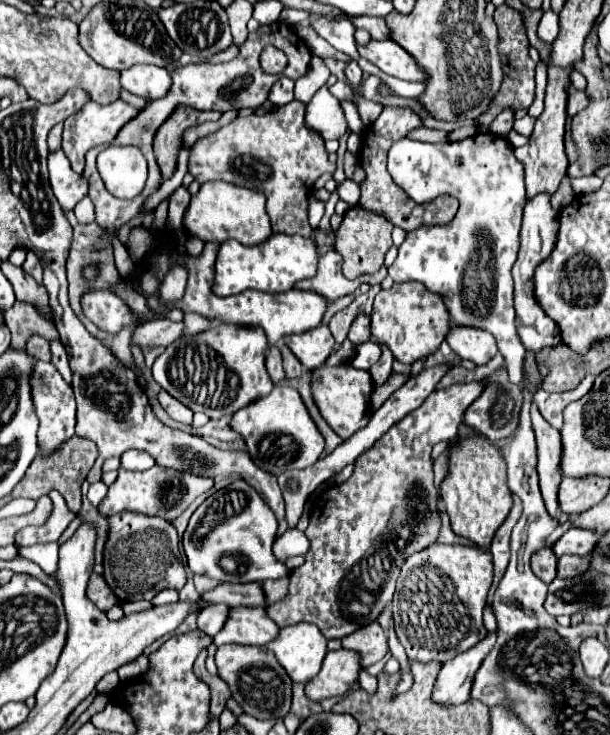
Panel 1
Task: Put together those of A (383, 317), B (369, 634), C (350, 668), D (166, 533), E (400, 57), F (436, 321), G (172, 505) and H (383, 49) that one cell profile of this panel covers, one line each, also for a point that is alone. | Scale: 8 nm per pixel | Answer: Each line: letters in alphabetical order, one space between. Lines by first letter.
A F
B
C
D
E H
G

